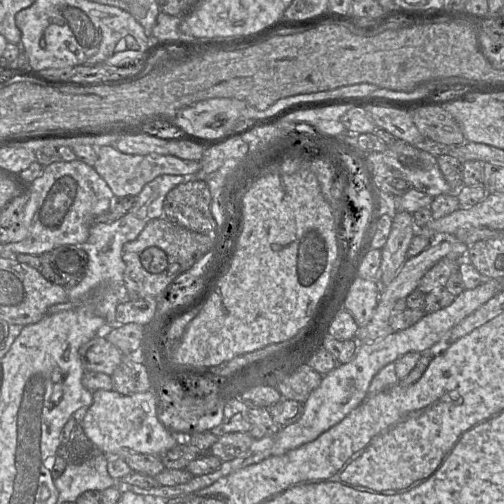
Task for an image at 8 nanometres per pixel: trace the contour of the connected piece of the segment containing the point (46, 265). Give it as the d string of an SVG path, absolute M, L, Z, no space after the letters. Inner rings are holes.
M76 245L59 246L39 256L40 273L49 282L65 289L79 284L88 266L87 253Z

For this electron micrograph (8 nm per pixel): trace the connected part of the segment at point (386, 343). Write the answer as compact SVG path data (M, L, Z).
M484 279L474 289L464 290L456 296L453 303L435 312L425 315L411 327L392 332L382 339L360 343L355 357L348 363L340 364L323 375L322 381L304 402L301 418L285 427L281 427L274 436L272 456L279 456L316 440L320 435L340 423L348 414L359 406L368 396L368 388L376 373L389 363L394 363L408 352L425 352L436 344L441 345L448 332L476 311L480 306L501 292L500 279Z

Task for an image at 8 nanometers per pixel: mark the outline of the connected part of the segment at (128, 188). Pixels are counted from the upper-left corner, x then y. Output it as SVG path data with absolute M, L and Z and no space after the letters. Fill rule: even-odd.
M109 145L94 146L94 150L98 156L94 169L117 198L138 195L147 183L160 175L195 175L201 168L198 160L186 160L174 155L124 154Z

